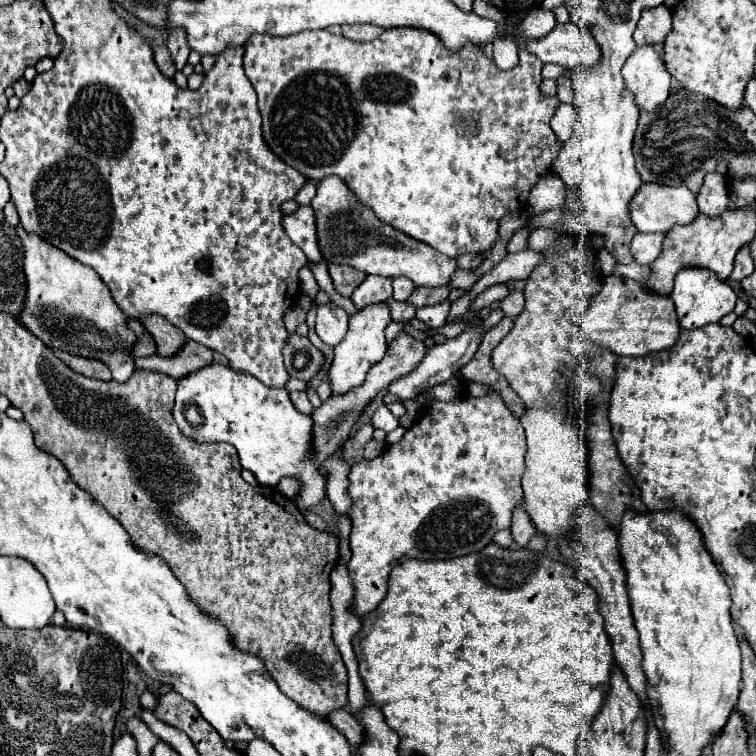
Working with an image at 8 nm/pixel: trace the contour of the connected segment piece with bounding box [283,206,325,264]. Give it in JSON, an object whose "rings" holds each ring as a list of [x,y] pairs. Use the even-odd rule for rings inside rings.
{"rings":[[[299,206],[293,214],[285,216],[283,224],[287,236],[305,252],[311,264],[319,264],[325,260],[317,242],[317,222],[311,206]]]}

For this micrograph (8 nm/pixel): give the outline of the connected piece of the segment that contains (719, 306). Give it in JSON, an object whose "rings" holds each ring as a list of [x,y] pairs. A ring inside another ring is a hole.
{"rings":[[[693,266],[681,268],[681,272],[677,272],[675,276],[671,298],[675,302],[681,328],[689,328],[689,330],[701,328],[711,322],[719,322],[725,314],[733,312],[735,308],[735,290],[725,280],[719,280],[713,270],[707,268],[693,268]]]}

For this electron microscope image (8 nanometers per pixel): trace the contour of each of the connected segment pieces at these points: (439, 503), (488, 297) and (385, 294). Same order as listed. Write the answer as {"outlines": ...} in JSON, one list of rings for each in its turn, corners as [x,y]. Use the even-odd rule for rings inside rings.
{"outlines":[[[[491,390],[491,394],[485,396],[485,398],[465,396],[465,398],[459,398],[459,400],[453,400],[453,402],[439,402],[439,400],[435,400],[435,404],[425,410],[425,415],[419,419],[419,422],[407,430],[407,434],[405,434],[405,438],[401,442],[391,444],[381,456],[373,458],[373,460],[361,460],[359,464],[355,464],[351,468],[351,472],[349,472],[349,488],[347,488],[349,496],[353,500],[353,504],[349,508],[349,518],[353,522],[353,540],[351,540],[353,556],[351,556],[349,564],[347,564],[351,582],[353,582],[353,588],[355,588],[353,604],[351,604],[353,614],[361,620],[365,614],[369,614],[369,612],[373,612],[377,608],[377,604],[385,598],[387,578],[389,578],[389,572],[393,570],[393,566],[397,562],[407,560],[407,558],[425,560],[425,562],[427,560],[447,560],[447,558],[457,558],[457,556],[473,554],[473,552],[479,552],[481,548],[485,548],[493,540],[493,534],[497,530],[509,528],[511,526],[511,512],[513,512],[515,504],[519,504],[523,500],[521,476],[523,476],[523,470],[525,470],[525,452],[527,452],[525,432],[521,428],[519,418],[515,418],[509,412],[509,408],[503,404],[499,394],[495,390]]],[[[493,284],[493,286],[489,286],[483,294],[479,294],[477,298],[475,298],[475,302],[471,304],[471,310],[481,310],[481,308],[485,308],[485,306],[491,306],[493,302],[501,302],[505,296],[509,294],[509,286],[507,284]]],[[[367,275],[365,282],[353,292],[351,300],[355,302],[357,308],[365,308],[369,304],[377,304],[377,302],[385,302],[387,298],[391,298],[393,294],[392,279],[379,276]]]]}

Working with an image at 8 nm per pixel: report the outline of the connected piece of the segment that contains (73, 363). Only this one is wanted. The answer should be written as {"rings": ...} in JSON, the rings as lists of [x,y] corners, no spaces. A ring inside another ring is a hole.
{"rings":[[[55,352],[57,358],[61,358],[73,372],[79,372],[89,378],[99,378],[99,380],[111,380],[111,370],[105,362],[93,360],[93,358],[81,358],[81,356],[71,356],[65,352]]]}

